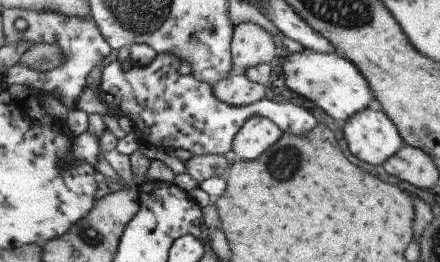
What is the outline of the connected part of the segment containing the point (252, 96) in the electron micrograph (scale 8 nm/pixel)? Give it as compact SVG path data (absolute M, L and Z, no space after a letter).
M241 72L231 73L211 85L215 98L229 106L242 107L261 100L265 96L262 84L251 82Z

